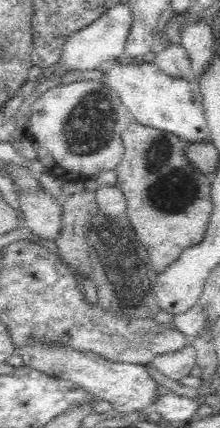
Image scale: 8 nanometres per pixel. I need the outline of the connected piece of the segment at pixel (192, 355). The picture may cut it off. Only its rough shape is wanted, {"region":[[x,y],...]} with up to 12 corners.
{"region":[[192,344],[152,360],[166,379],[180,383],[196,366]]}

